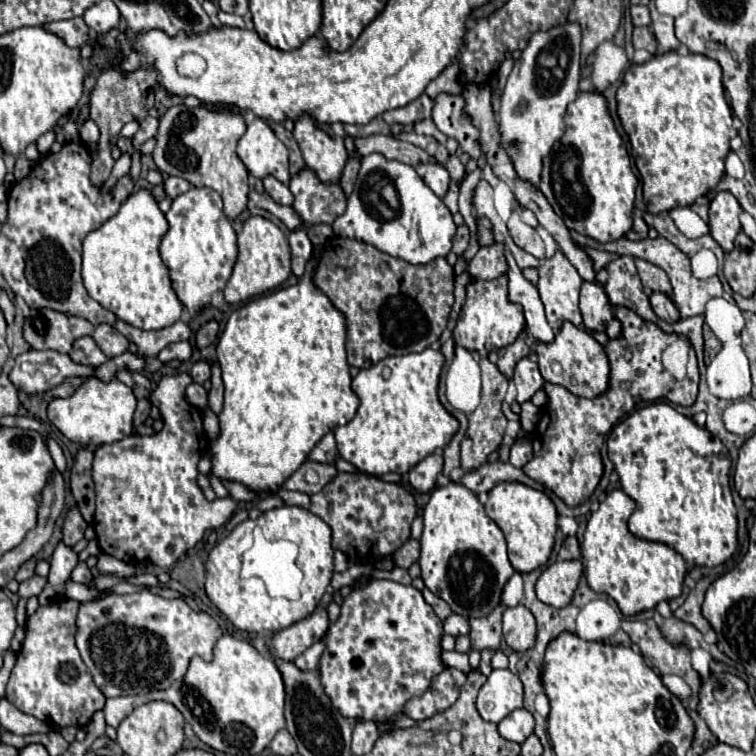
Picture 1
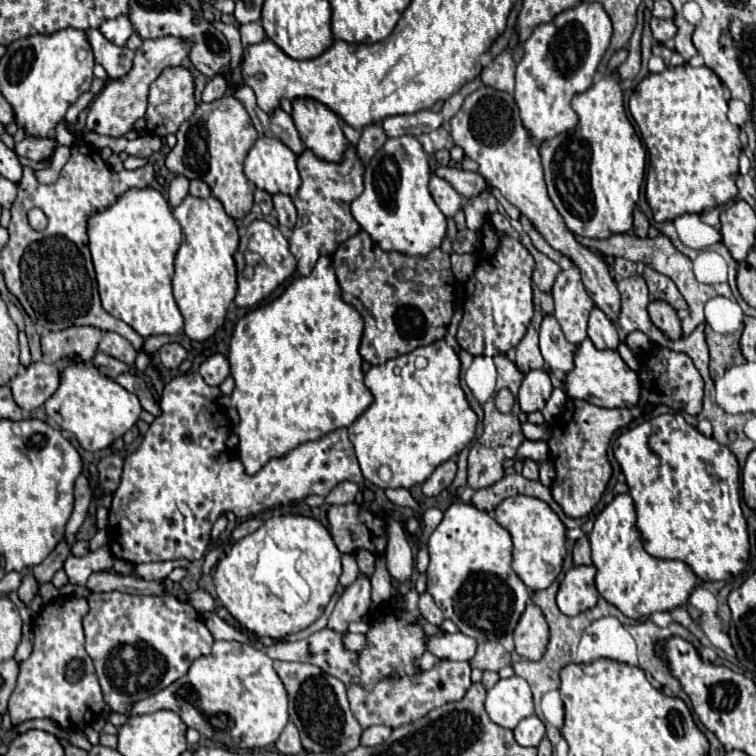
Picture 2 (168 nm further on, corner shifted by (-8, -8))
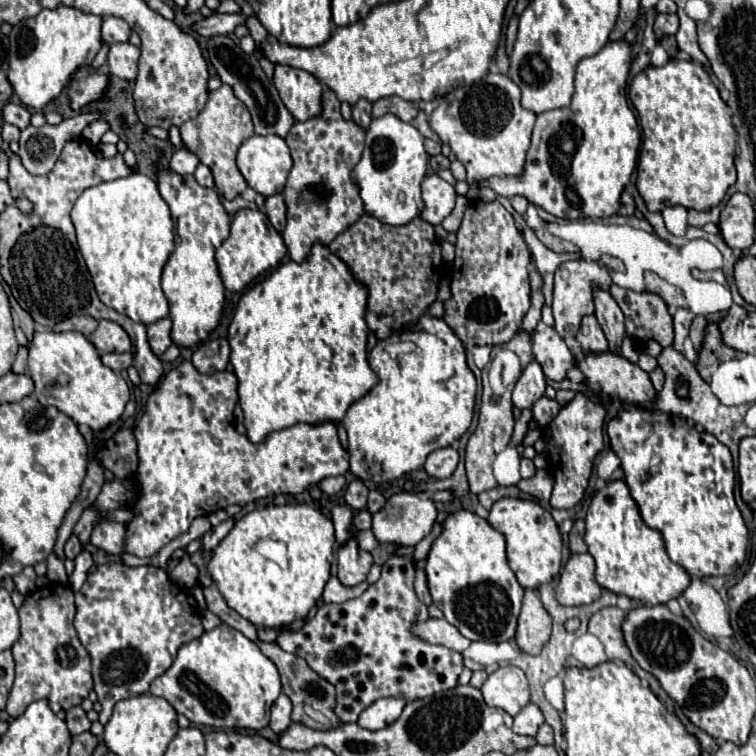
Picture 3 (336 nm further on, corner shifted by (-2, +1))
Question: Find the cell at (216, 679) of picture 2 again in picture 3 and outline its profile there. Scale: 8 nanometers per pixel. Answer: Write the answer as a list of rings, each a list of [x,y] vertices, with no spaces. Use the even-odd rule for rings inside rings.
[[[219,625],[213,631],[205,631],[197,641],[185,643],[179,649],[179,655],[173,661],[173,665],[151,683],[149,693],[165,697],[173,705],[173,709],[185,715],[191,723],[209,725],[223,731],[233,729],[261,731],[269,725],[271,707],[281,693],[281,679],[277,667],[259,651],[257,643],[253,643],[251,639],[247,639],[243,633],[239,633],[229,625]]]

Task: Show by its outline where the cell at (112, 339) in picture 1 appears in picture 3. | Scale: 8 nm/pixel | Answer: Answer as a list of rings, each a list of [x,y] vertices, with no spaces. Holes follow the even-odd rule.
[[[103,319],[99,327],[91,335],[91,343],[97,347],[99,353],[125,353],[131,351],[131,339],[121,325],[115,321]]]

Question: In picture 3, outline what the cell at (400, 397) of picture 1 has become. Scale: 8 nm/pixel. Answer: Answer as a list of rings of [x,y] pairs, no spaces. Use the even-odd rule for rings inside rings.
[[[425,315],[413,329],[379,341],[369,353],[369,367],[377,373],[379,385],[355,401],[341,421],[347,431],[351,473],[359,479],[371,479],[373,483],[399,479],[421,469],[431,451],[449,447],[469,429],[477,383],[467,367],[461,341],[443,319]],[[401,341],[413,341],[417,349],[391,359],[385,347]]]

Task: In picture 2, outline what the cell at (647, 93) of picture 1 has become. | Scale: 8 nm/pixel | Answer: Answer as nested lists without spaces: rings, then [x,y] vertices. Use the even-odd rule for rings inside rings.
[[[681,64],[667,68],[661,74],[649,74],[631,94],[629,110],[637,122],[641,136],[649,150],[649,170],[645,182],[645,196],[651,206],[655,222],[675,220],[681,214],[701,214],[707,208],[727,204],[737,196],[737,174],[739,174],[739,126],[727,120],[727,100],[723,96],[721,80],[707,66],[693,68]]]

